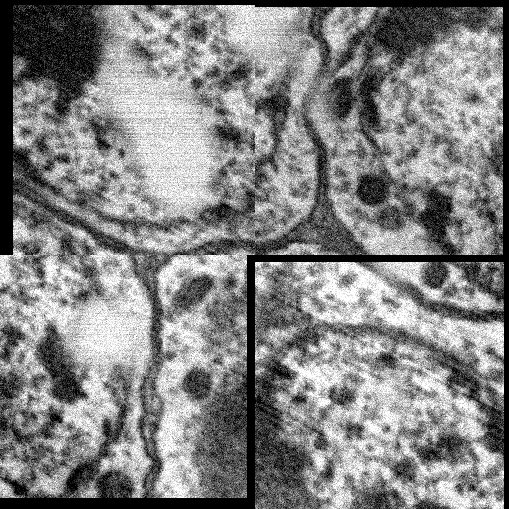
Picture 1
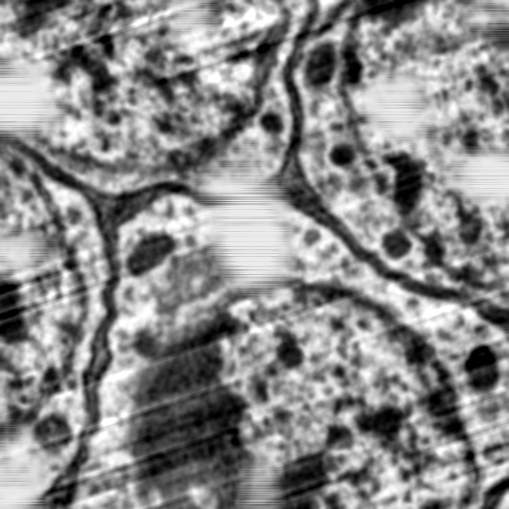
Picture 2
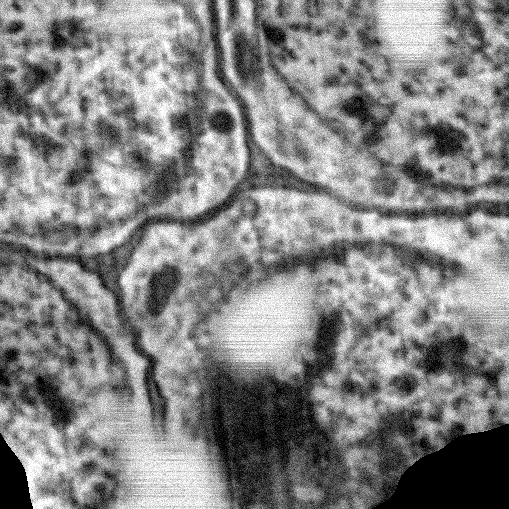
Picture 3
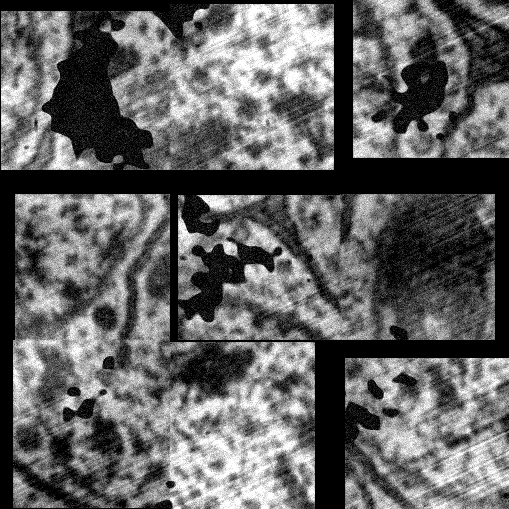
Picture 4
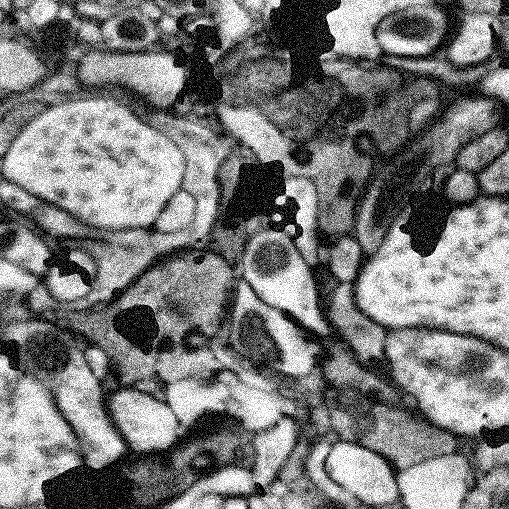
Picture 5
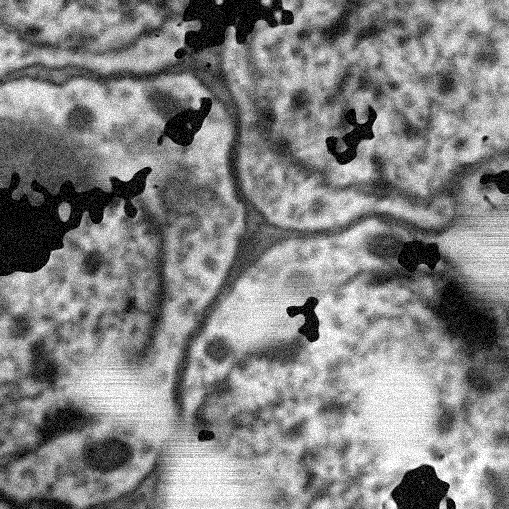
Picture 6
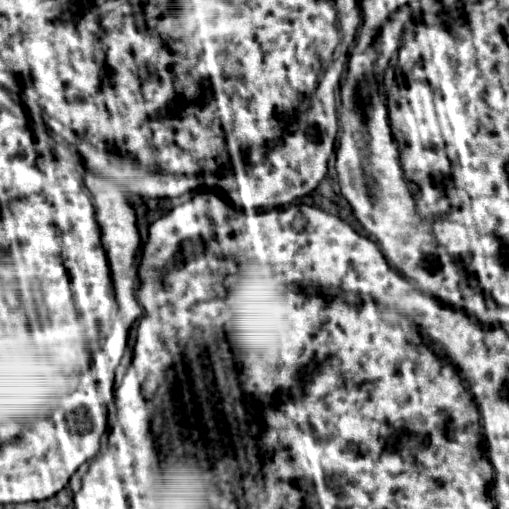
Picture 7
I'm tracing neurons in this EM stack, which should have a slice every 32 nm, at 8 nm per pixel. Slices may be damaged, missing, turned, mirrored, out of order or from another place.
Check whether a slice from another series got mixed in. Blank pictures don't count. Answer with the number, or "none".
5

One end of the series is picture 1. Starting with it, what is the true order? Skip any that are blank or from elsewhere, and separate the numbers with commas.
1, 6, 2, 4, 3, 7

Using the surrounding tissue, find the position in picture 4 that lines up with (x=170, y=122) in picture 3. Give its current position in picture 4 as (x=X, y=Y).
(x=62, y=286)

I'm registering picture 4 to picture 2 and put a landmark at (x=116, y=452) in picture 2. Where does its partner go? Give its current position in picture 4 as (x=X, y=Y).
(x=361, y=263)

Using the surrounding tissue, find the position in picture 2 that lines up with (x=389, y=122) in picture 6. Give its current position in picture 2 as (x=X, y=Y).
(x=200, y=38)

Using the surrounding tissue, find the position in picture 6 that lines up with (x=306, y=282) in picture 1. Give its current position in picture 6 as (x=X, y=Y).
(x=205, y=222)

